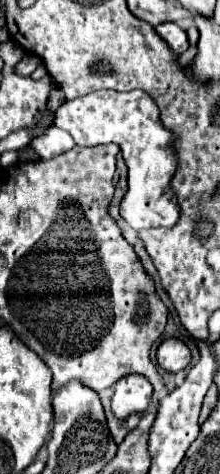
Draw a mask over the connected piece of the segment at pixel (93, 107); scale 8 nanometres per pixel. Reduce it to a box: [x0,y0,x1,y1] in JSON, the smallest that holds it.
[55,90,181,228]

